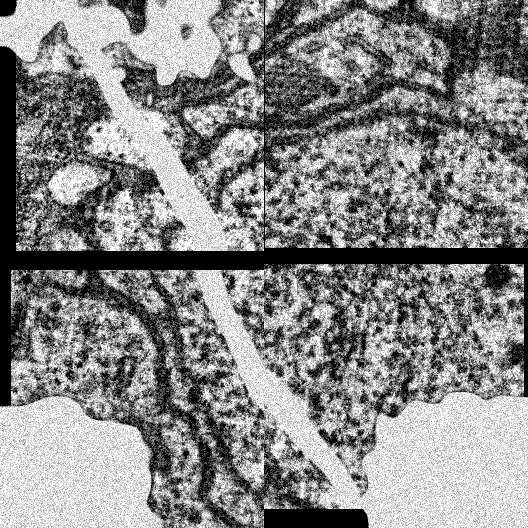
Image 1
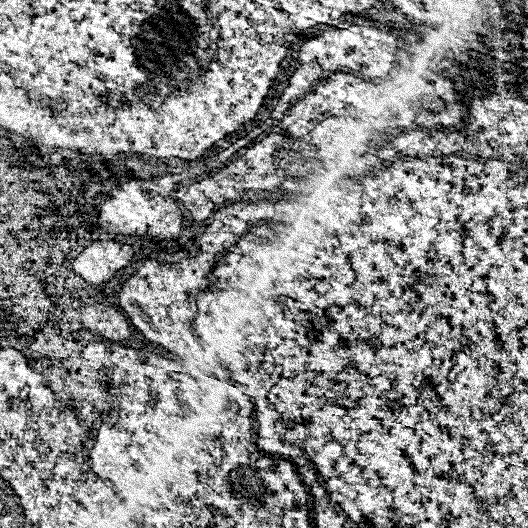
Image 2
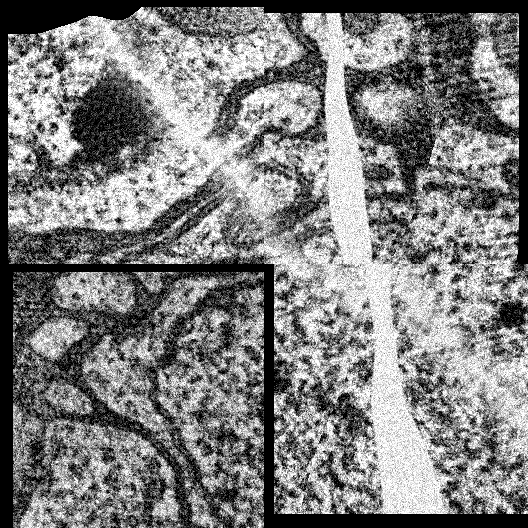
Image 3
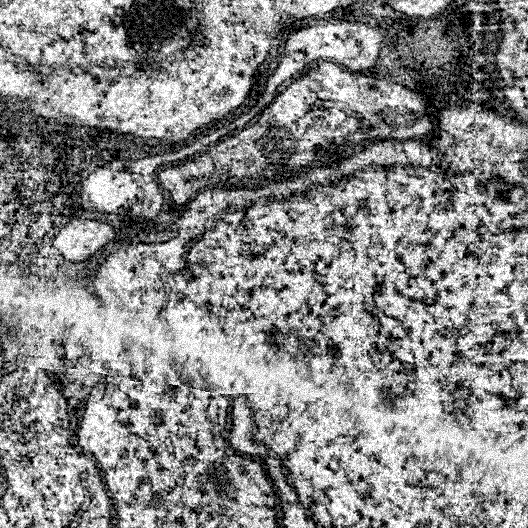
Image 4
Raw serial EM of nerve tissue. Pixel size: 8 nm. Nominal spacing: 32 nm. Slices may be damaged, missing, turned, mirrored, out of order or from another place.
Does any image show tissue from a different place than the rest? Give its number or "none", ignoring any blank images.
none

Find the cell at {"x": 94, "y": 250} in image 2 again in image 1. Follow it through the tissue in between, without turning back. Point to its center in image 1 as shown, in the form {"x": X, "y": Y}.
{"x": 71, "y": 184}

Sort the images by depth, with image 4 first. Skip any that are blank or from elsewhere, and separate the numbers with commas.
4, 2, 3, 1

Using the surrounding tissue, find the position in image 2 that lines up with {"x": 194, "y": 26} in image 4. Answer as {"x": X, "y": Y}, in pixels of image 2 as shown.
{"x": 203, "y": 42}

